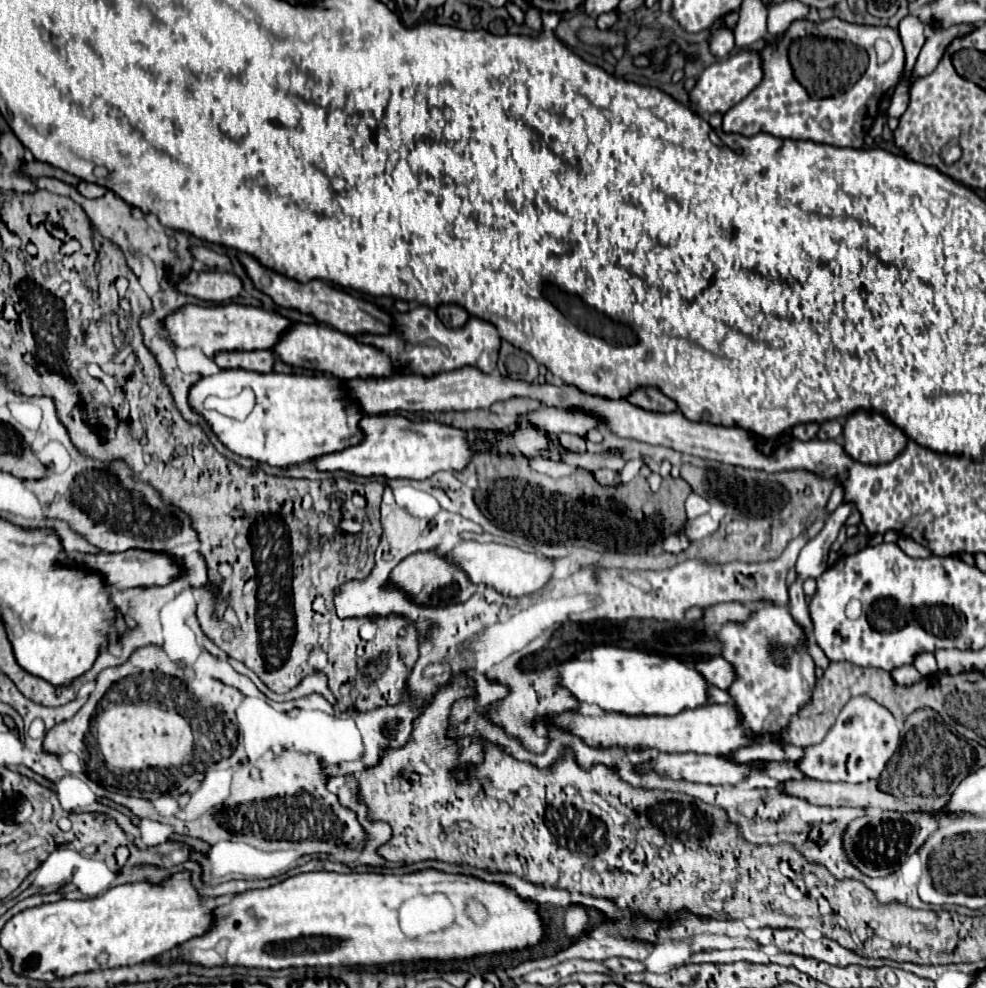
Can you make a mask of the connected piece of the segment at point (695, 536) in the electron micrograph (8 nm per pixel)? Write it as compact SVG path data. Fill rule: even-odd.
M701 515L697 519L687 521L685 525L685 535L689 537L689 541L699 541L703 537L709 537L711 533L715 533L719 529L719 523L711 519L711 515Z

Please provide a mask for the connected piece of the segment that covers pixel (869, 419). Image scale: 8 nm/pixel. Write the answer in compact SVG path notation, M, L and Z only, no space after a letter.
M855 411L843 425L843 447L861 463L889 463L905 445L905 433L877 411Z

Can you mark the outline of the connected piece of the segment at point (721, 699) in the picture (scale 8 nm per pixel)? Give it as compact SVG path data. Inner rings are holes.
M709 686L708 688L708 704L718 703L726 704L732 702L731 696L727 693L727 690L719 689L715 686Z

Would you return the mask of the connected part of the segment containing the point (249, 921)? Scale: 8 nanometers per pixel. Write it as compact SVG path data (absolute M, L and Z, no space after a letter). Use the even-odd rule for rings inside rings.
M311 871L287 877L281 883L275 883L265 889L247 889L243 893L233 895L231 901L217 905L213 911L213 929L209 933L203 933L201 937L193 937L179 945L181 955L177 961L185 963L197 963L203 967L221 967L221 965L233 965L233 967L259 967L259 969L285 969L285 967L337 967L337 965L358 966L382 966L395 961L419 961L419 959L459 959L459 957L475 957L485 953L501 953L501 951L513 951L523 947L533 947L543 937L543 923L541 915L535 903L523 901L519 895L511 893L507 887L497 883L485 883L475 877L467 875L451 875L441 871L419 871L419 873L405 873L405 875L381 875L381 873L329 873L329 871Z

